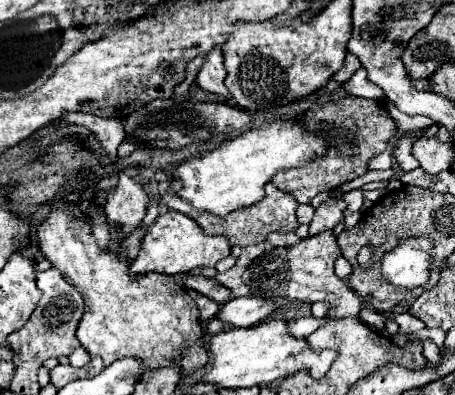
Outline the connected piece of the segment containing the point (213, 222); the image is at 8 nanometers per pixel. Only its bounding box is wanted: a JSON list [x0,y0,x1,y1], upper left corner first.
[162,182,298,246]

